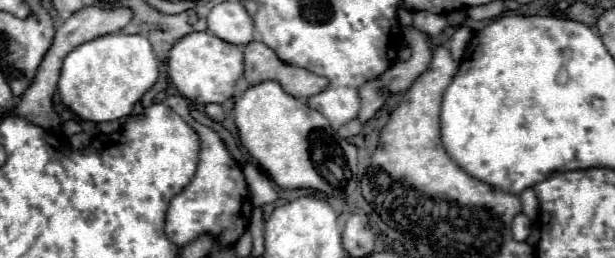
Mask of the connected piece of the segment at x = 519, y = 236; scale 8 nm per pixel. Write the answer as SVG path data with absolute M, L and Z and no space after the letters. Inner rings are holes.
M517 214L517 218L513 220L513 238L515 240L527 240L529 228L531 228L531 220L525 214Z

